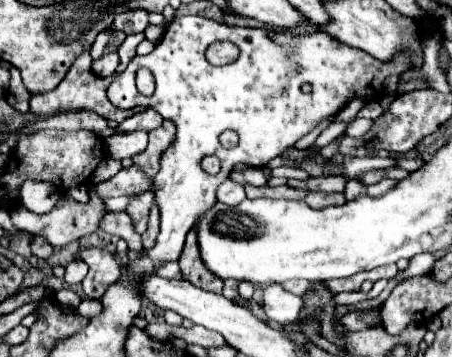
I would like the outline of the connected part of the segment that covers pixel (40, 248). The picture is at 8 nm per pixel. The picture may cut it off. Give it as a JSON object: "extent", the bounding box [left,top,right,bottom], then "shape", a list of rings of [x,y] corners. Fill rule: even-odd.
{"extent":[31,236,54,259],"shape":[[[40,236],[32,238],[31,249],[37,253],[37,257],[40,259],[50,258],[54,252],[54,248],[46,242],[46,238],[40,238]]]}

